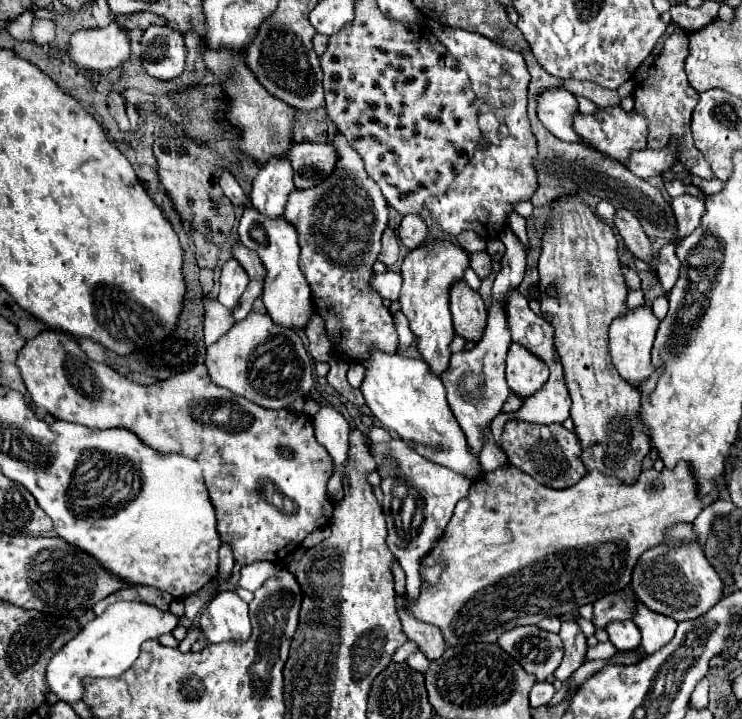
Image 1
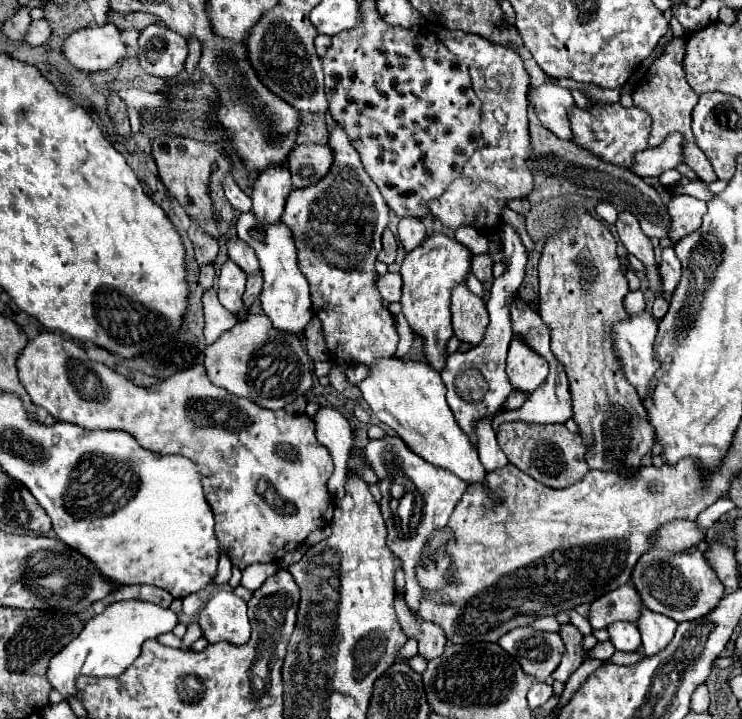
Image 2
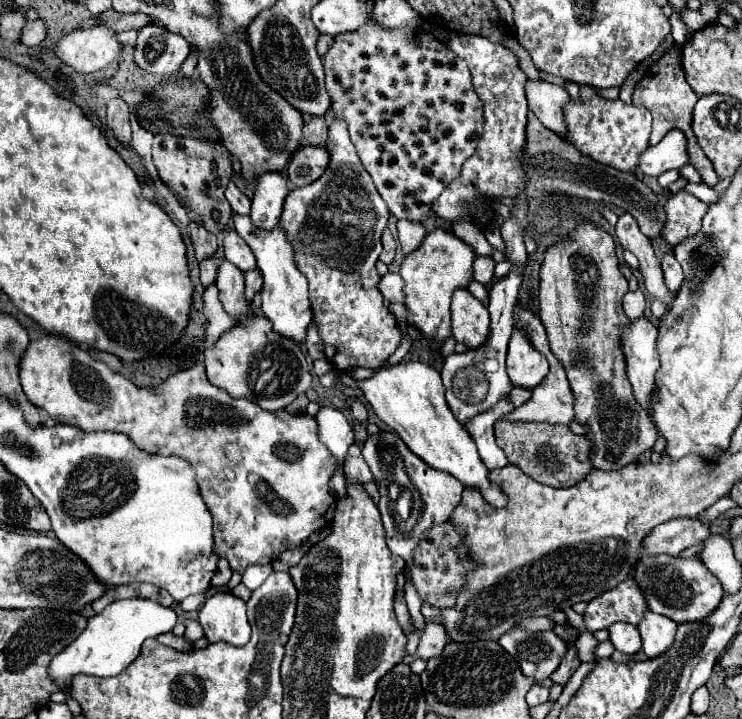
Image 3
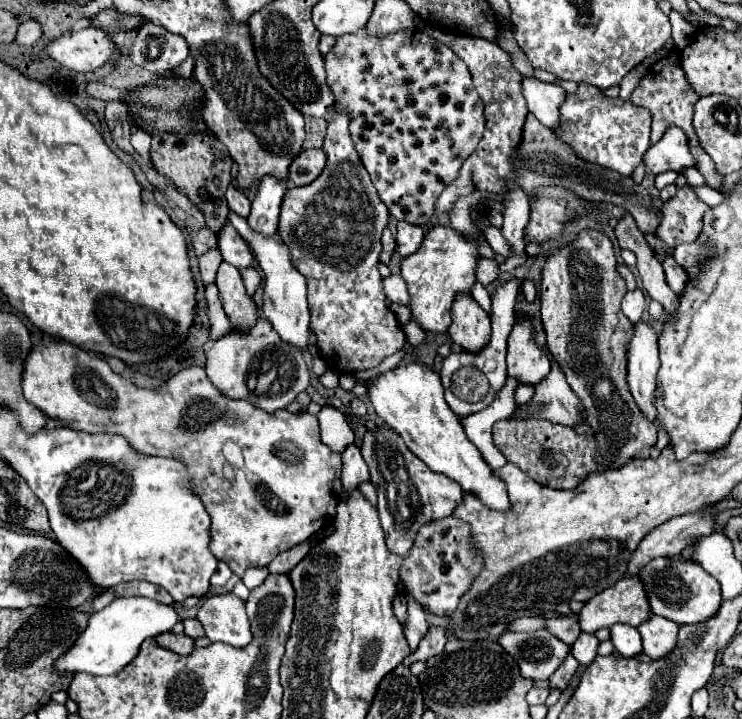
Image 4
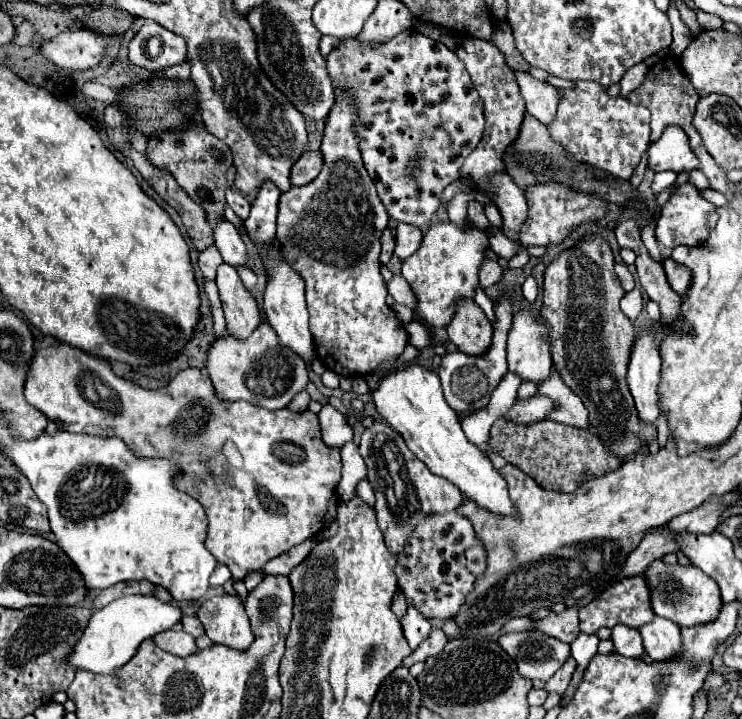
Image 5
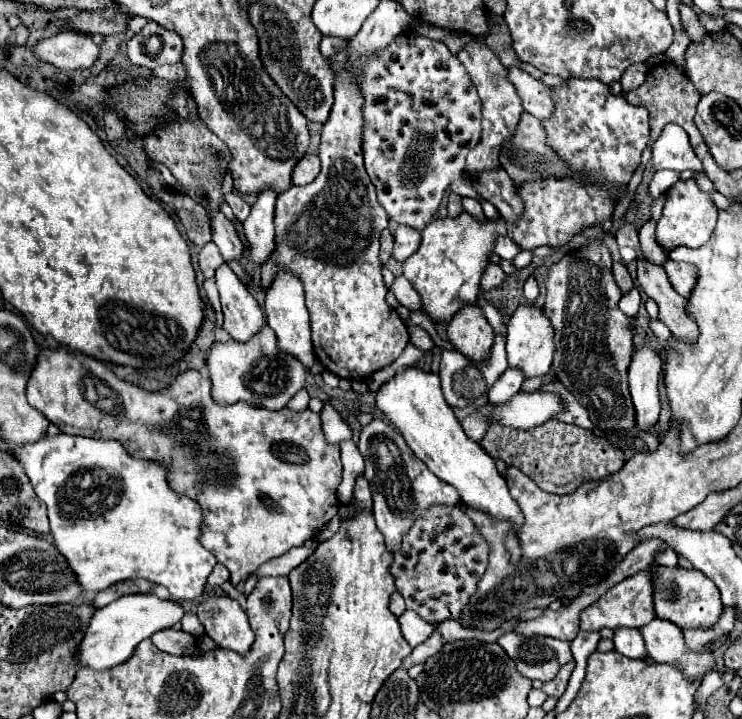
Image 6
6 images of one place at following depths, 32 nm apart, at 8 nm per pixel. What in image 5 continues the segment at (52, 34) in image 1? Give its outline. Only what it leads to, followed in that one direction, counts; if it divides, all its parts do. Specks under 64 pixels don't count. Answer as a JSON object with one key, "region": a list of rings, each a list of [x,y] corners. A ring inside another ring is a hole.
{"region":[[[22,22],[22,24],[16,28],[16,36],[14,36],[12,42],[16,42],[18,46],[28,46],[28,44],[32,44],[34,36],[36,36],[34,26],[32,26],[30,22]]]}

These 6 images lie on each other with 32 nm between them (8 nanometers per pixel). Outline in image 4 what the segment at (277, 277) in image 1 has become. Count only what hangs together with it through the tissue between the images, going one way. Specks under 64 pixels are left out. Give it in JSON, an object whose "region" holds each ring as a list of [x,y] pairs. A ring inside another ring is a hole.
{"region":[[[234,212],[228,214],[228,220],[238,230],[238,234],[248,242],[248,246],[254,250],[258,266],[262,268],[262,272],[266,276],[264,304],[262,304],[264,316],[272,322],[274,330],[280,334],[282,340],[288,340],[292,346],[298,346],[300,350],[304,350],[308,346],[308,326],[310,326],[306,280],[304,280],[304,276],[300,276],[300,272],[296,272],[288,246],[284,244],[284,240],[280,240],[280,232],[274,232],[272,236],[260,236],[258,232],[252,232],[252,228],[248,228],[246,218],[240,218]]]}

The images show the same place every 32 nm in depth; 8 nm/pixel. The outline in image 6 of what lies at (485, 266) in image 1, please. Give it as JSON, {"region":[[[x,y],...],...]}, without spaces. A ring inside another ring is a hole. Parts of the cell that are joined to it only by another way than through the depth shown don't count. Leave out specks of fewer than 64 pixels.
{"region":[[[490,262],[490,264],[484,268],[484,274],[482,274],[482,282],[480,282],[480,286],[482,286],[484,290],[488,290],[488,288],[494,288],[494,286],[500,286],[504,278],[506,278],[504,270],[502,270],[498,264]]]}

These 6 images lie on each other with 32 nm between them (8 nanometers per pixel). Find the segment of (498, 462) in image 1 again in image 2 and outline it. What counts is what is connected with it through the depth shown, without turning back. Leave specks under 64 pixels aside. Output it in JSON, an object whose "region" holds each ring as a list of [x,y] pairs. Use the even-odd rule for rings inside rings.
{"region":[[[492,418],[486,420],[486,422],[480,422],[476,426],[476,432],[478,432],[478,438],[480,438],[478,456],[480,456],[480,462],[486,468],[486,472],[502,468],[502,466],[508,464],[508,458],[504,456],[504,452],[500,450],[498,442],[496,442],[496,434],[492,432],[490,422],[492,422]]]}

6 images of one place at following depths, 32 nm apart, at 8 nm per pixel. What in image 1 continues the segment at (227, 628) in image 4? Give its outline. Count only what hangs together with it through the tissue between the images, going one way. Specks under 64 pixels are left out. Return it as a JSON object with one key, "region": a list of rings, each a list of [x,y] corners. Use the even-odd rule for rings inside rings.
{"region":[[[232,590],[218,592],[200,614],[200,628],[208,642],[248,640],[250,616],[248,604]]]}

